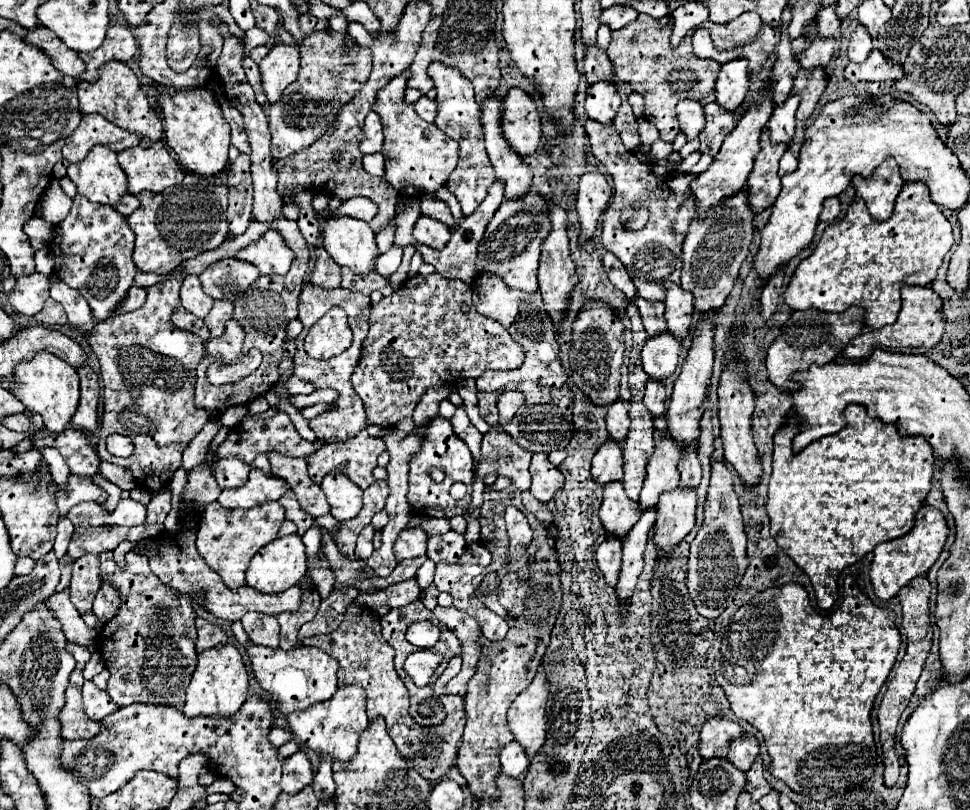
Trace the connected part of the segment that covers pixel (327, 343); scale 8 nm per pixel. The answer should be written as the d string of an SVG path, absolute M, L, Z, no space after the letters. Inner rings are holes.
M334 306L314 324L304 342L306 352L312 358L328 360L342 354L352 344L352 330L348 326L348 316L342 308Z

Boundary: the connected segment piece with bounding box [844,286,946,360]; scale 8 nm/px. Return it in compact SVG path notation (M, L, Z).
M904 286L902 288L902 310L898 314L898 320L890 326L884 326L880 330L870 330L864 332L862 336L856 336L846 348L844 348L844 356L848 360L860 360L870 356L872 350L876 348L888 348L888 350L896 350L896 348L934 348L942 334L944 334L944 312L942 312L942 298L928 286Z

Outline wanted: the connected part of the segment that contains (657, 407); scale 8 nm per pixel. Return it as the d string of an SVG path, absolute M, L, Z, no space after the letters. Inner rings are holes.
M648 380L646 384L646 408L652 416L660 416L666 412L666 388L660 380Z

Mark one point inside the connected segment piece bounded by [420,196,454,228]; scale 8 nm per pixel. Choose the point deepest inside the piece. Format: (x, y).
(431, 206)

